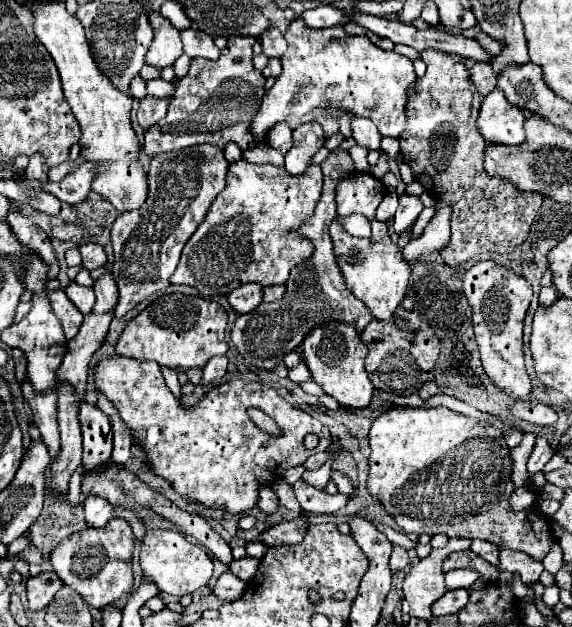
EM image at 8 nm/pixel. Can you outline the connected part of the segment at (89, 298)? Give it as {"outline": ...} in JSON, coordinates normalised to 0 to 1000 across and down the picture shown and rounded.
{"outline":[[[122,450],[112,466],[143,501],[157,501],[161,498],[161,488],[168,482],[168,472],[164,472],[161,459],[150,459],[150,456],[140,456],[133,450]]]}

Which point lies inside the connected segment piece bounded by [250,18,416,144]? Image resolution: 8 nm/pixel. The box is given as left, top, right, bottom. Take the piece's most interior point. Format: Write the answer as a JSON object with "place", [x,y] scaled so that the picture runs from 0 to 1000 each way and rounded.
{"place":[565,105]}

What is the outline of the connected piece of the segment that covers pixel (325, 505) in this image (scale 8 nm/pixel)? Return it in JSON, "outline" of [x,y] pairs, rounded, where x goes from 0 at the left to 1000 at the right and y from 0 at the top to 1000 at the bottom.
{"outline":[[[521,766],[510,778],[514,778],[514,788],[517,788],[524,807],[545,820],[584,820],[603,809],[608,801],[608,791],[601,791],[601,788],[579,789],[563,781],[552,781],[549,775],[535,772],[531,766]]]}

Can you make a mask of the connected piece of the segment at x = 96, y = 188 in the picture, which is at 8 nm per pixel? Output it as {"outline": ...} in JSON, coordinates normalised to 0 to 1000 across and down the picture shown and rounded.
{"outline":[[[66,3],[49,10],[59,19],[63,61],[80,73],[105,115],[112,156],[122,166],[143,217],[140,217],[140,252],[171,262],[171,278],[161,287],[161,306],[185,316],[206,338],[241,335],[259,313],[259,278],[241,252],[245,226],[227,198],[231,156],[203,144],[196,131],[178,121],[164,102],[157,73],[147,57],[147,45],[133,26],[119,22],[105,3]]]}

